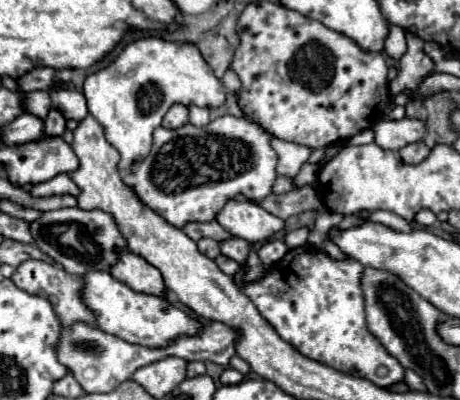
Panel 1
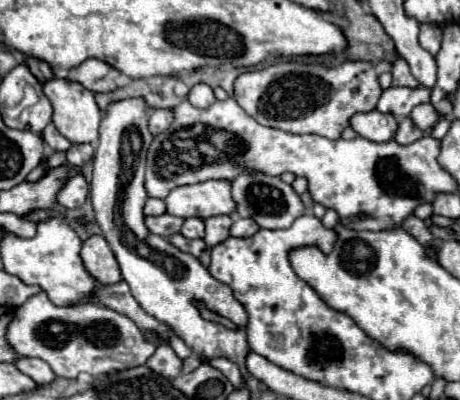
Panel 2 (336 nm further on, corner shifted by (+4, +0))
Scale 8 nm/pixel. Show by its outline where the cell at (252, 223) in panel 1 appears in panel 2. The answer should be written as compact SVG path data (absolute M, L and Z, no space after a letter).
M202 181L194 185L180 185L166 195L164 203L170 215L182 219L208 219L214 215L232 215L236 211L228 181Z

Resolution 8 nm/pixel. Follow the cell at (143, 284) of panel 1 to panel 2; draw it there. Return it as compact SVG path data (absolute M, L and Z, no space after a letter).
M102 235L88 237L82 245L80 257L82 257L84 269L94 277L96 283L110 285L110 283L118 283L122 279L118 261Z

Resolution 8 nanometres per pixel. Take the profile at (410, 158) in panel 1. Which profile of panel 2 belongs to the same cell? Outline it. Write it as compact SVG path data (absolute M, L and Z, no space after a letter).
M406 117L406 119L402 119L402 121L400 121L400 125L398 125L398 131L396 131L394 139L396 139L398 143L402 143L402 145L408 145L408 143L418 141L422 135L424 135L424 133L422 133L414 123L412 123L412 119L410 119L410 117Z

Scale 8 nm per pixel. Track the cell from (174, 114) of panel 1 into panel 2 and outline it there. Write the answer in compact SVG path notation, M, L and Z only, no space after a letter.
M156 109L156 111L150 115L150 121L148 121L150 133L152 133L152 135L160 135L162 131L166 131L166 129L170 127L172 121L174 121L174 117L172 117L172 111L170 111L170 109Z

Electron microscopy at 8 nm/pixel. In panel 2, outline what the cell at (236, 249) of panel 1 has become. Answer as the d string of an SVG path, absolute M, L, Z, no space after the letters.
M230 215L208 217L204 223L206 223L204 243L208 247L214 247L214 245L218 245L218 243L222 243L224 239L230 237L230 225L232 225L232 217Z

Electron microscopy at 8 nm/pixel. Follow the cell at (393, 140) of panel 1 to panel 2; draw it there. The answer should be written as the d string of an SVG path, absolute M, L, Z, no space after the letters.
M372 109L368 113L356 113L350 117L350 127L364 139L384 143L394 139L398 121L392 113L380 113L378 109Z

